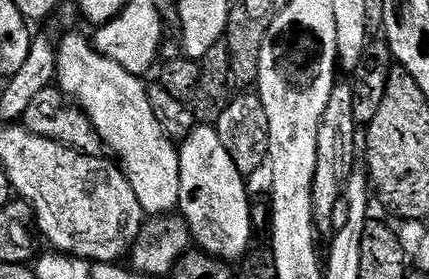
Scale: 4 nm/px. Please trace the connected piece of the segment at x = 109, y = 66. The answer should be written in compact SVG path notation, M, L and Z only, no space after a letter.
M68 33L56 47L55 84L92 120L103 148L114 155L145 214L171 214L180 203L180 150L158 123L139 76L99 52L88 37Z

